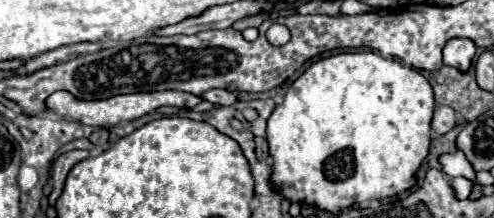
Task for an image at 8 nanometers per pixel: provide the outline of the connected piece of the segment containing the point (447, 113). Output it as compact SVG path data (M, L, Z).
M435 107L433 119L431 119L431 129L439 135L451 131L457 125L457 115L451 107Z

